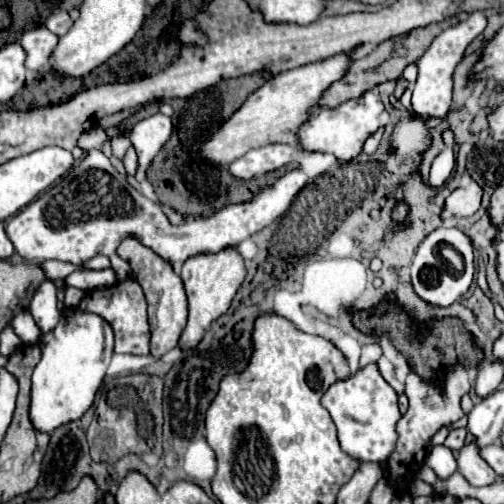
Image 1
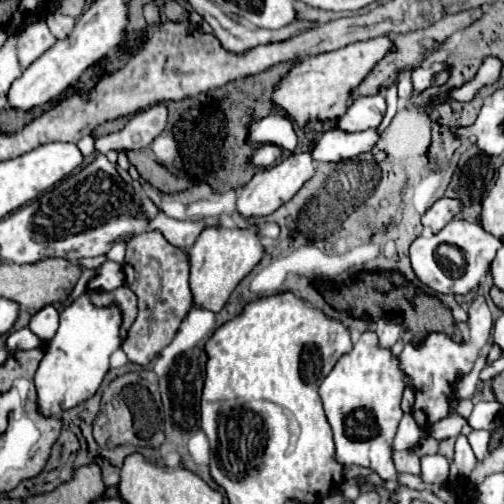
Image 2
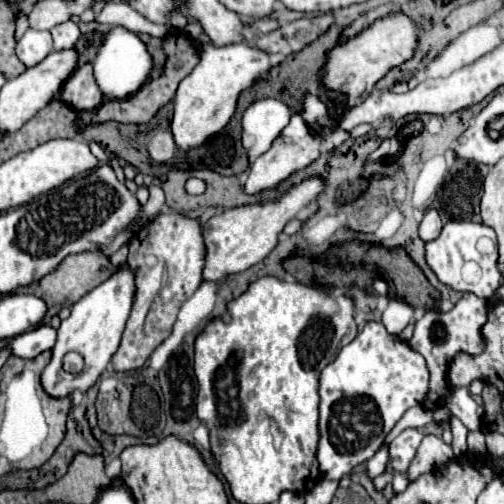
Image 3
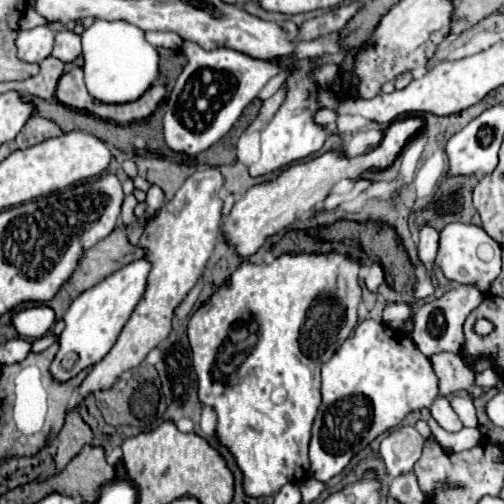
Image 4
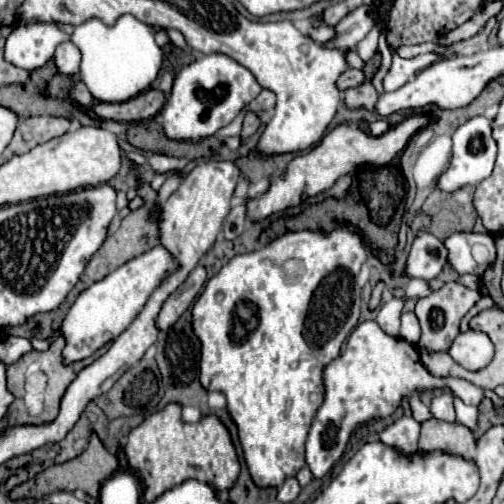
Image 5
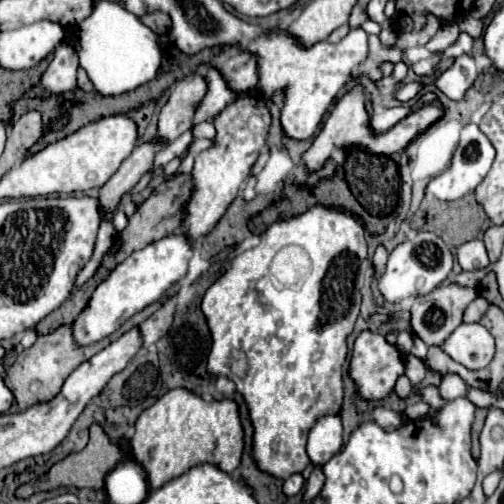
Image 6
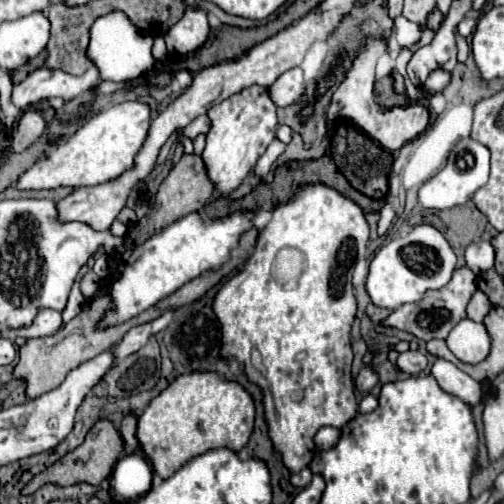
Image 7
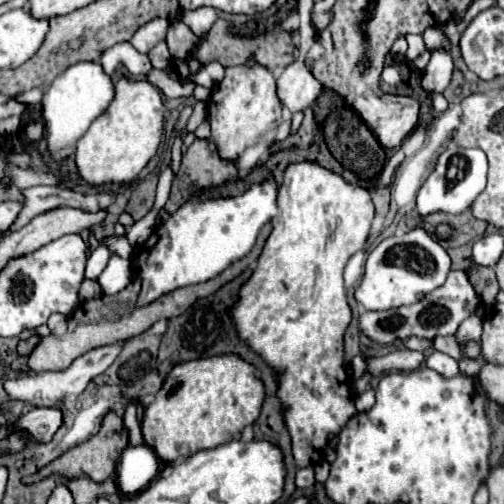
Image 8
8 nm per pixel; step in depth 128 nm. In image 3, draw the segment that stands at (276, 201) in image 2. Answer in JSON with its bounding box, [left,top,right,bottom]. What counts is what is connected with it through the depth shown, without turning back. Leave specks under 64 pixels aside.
[246,114,320,196]

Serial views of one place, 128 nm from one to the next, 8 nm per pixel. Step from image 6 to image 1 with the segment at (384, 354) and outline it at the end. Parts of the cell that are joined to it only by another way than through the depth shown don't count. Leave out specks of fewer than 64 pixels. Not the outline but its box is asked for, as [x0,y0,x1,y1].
[322,364,396,466]

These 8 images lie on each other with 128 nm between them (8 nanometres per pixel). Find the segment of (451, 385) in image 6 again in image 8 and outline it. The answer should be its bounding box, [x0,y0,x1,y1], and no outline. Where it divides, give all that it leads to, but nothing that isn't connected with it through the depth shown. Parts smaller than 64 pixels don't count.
[426,352,460,378]

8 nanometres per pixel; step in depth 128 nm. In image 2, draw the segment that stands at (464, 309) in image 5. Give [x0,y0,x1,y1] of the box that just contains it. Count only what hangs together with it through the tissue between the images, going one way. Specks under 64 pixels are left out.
[400,296,492,428]

